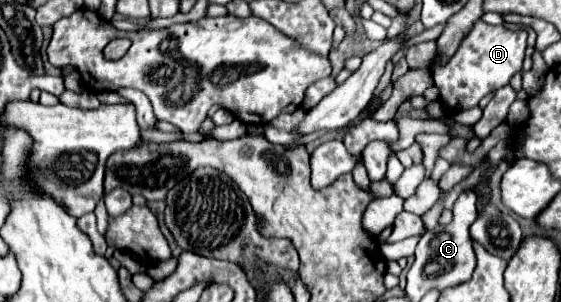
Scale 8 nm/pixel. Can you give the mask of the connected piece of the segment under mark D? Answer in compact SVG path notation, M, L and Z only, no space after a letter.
M480 18L478 22L474 22L474 28L468 30L466 38L460 42L456 54L450 56L448 62L436 62L436 66L432 68L434 86L438 86L440 90L440 102L448 110L466 110L478 106L478 102L486 94L506 86L510 78L522 70L524 50L526 50L524 30L492 26Z

